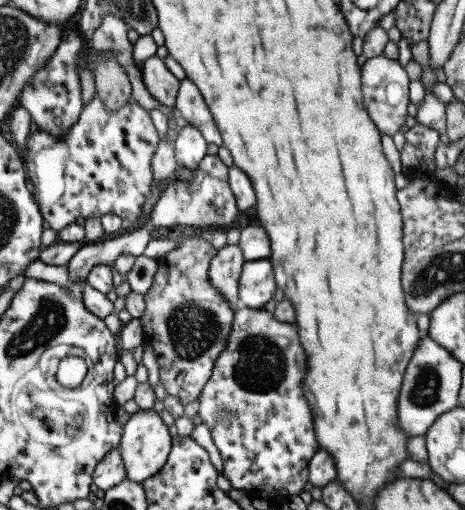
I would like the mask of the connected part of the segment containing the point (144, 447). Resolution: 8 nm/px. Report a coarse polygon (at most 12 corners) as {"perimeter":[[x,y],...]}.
{"perimeter":[[138,409],[117,446],[126,479],[141,483],[166,462],[168,427]]}

